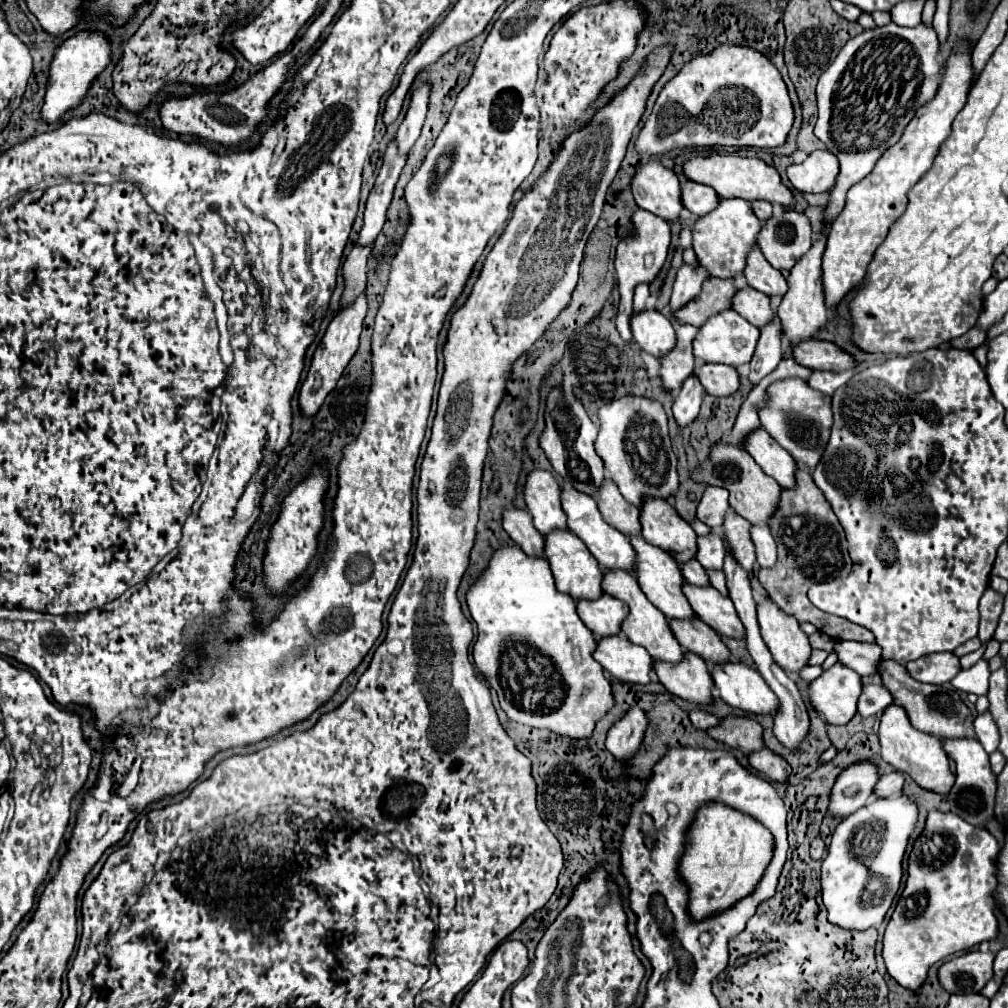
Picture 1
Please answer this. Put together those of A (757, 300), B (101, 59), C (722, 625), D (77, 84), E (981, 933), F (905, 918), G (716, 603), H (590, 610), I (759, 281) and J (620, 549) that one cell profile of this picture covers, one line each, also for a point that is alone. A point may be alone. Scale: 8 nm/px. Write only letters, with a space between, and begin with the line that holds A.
A
B D
C G
E F
H
I
J

